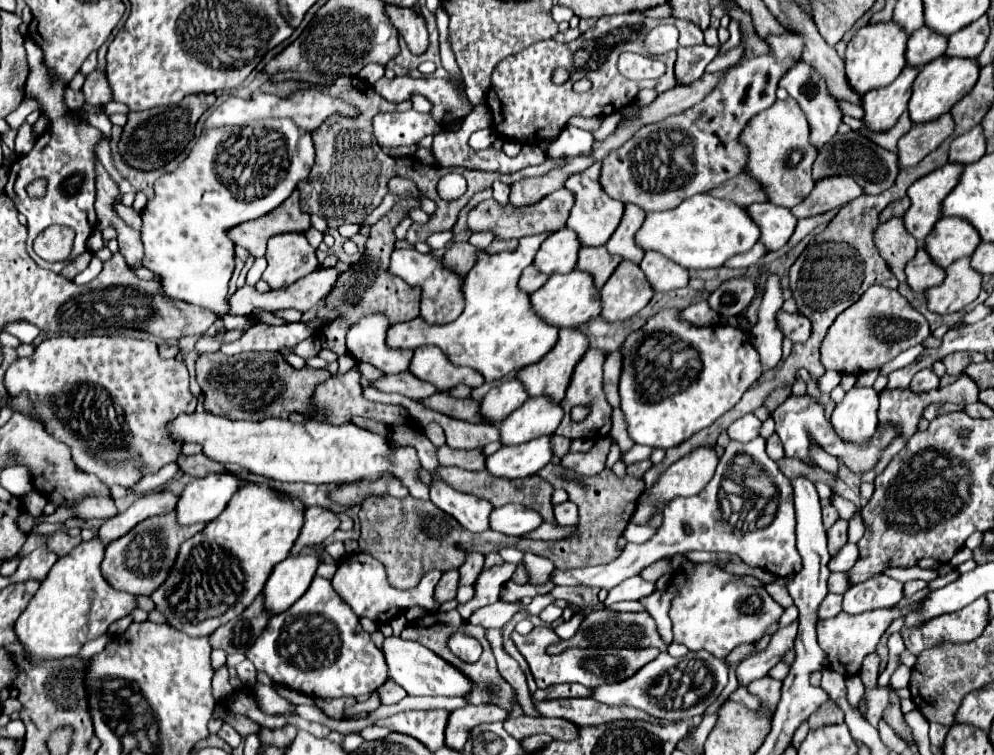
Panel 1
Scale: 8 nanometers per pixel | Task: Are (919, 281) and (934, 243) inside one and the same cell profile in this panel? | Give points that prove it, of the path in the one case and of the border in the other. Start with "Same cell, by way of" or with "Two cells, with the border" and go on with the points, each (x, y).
Two cells, with the border (921, 245), (925, 247), (932, 261), (935, 261), (935, 264), (946, 269)

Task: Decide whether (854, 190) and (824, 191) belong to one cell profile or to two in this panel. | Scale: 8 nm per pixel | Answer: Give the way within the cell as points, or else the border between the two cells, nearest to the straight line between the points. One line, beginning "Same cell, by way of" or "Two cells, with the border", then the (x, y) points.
Same cell, by way of (839, 194)

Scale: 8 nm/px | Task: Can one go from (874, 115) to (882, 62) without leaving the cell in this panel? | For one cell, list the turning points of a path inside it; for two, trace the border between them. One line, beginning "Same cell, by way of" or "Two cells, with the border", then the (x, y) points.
Two cells, with the border (862, 95), (865, 95), (869, 90), (890, 86), (899, 77), (899, 74), (901, 74), (903, 68), (905, 68), (905, 66), (907, 65)

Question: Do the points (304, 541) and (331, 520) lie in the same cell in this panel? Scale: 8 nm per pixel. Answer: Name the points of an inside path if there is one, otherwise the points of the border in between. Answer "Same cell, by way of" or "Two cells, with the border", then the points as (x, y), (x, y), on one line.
Same cell, by way of (319, 534)

